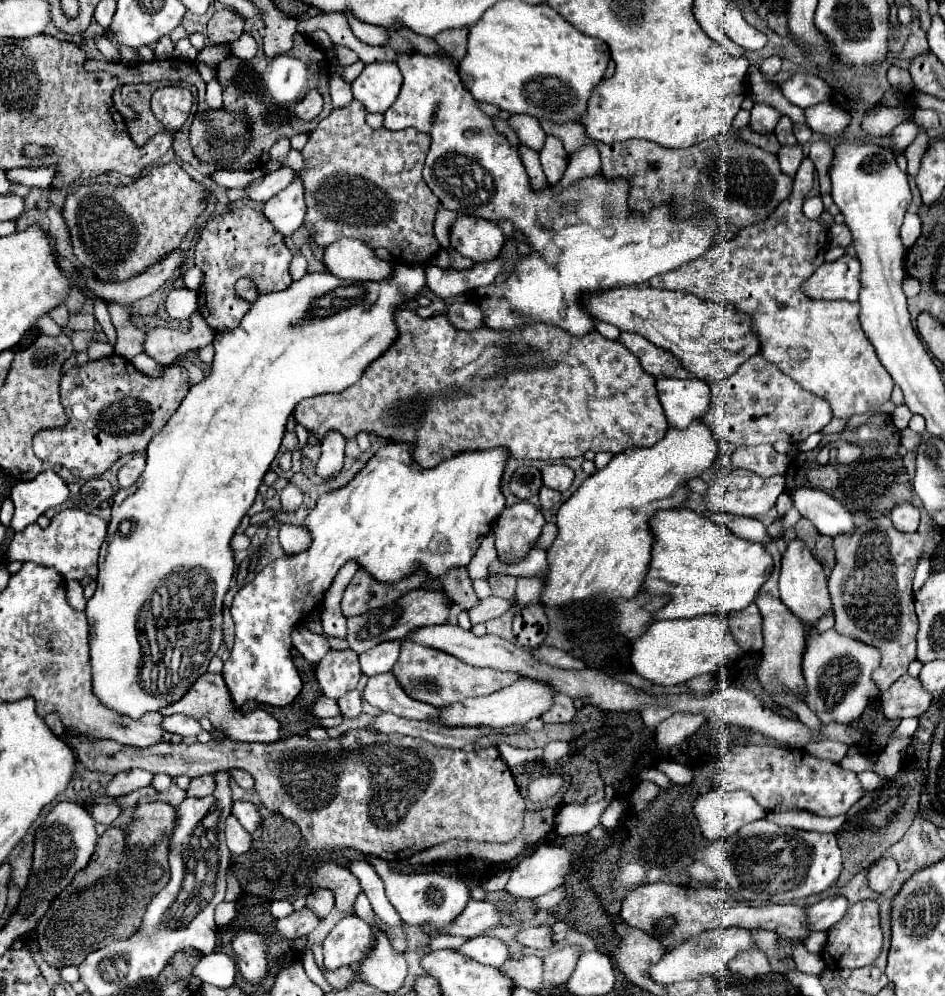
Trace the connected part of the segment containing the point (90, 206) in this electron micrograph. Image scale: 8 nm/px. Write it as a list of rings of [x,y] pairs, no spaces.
[[[168,162],[162,166],[154,166],[146,176],[126,186],[92,184],[72,188],[72,192],[66,196],[62,216],[70,230],[74,256],[80,262],[80,266],[92,270],[92,274],[100,282],[124,282],[146,272],[150,266],[154,266],[172,250],[176,250],[186,232],[194,226],[196,218],[206,210],[208,198],[208,188],[192,180],[178,162]]]

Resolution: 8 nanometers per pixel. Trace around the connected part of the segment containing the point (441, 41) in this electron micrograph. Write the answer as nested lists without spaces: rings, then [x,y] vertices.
[[[458,28],[458,30],[444,30],[434,38],[438,46],[442,46],[444,52],[454,56],[456,60],[462,60],[466,56],[466,42],[468,42],[468,28]]]

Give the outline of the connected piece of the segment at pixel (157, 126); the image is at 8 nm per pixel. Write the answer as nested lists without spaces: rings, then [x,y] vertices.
[[[160,81],[150,84],[130,84],[130,86],[124,86],[122,88],[122,94],[128,94],[132,90],[136,90],[140,94],[140,98],[136,102],[132,102],[132,108],[136,112],[136,118],[134,120],[128,120],[126,122],[126,128],[128,128],[128,134],[130,138],[142,146],[150,136],[154,136],[158,130],[162,130],[162,124],[154,118],[152,110],[150,110],[150,96],[152,92],[156,91],[156,88],[166,86],[169,82]]]

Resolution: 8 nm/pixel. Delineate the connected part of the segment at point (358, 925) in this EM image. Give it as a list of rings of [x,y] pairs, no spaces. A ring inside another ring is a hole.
[[[358,916],[342,918],[324,940],[324,966],[336,970],[358,962],[374,940],[376,932]]]

